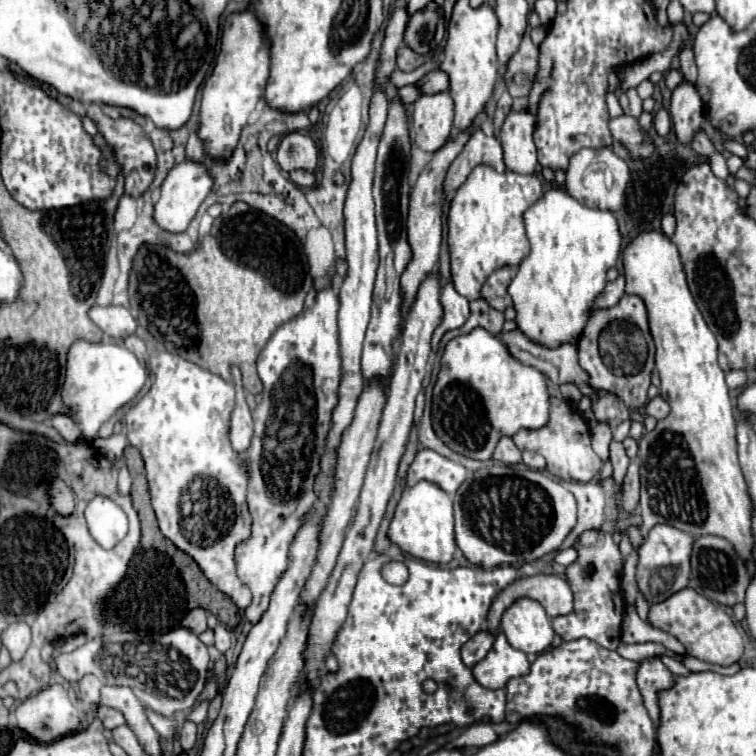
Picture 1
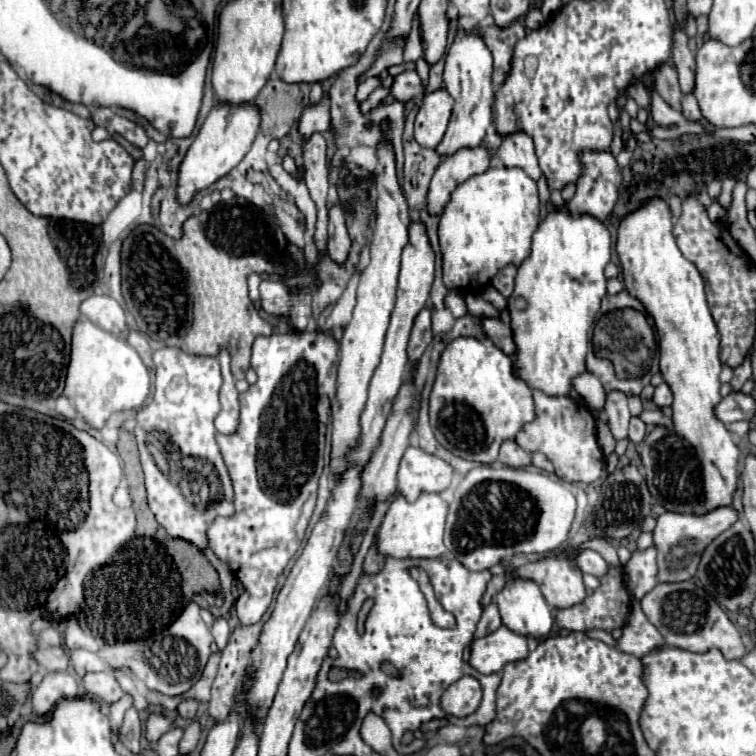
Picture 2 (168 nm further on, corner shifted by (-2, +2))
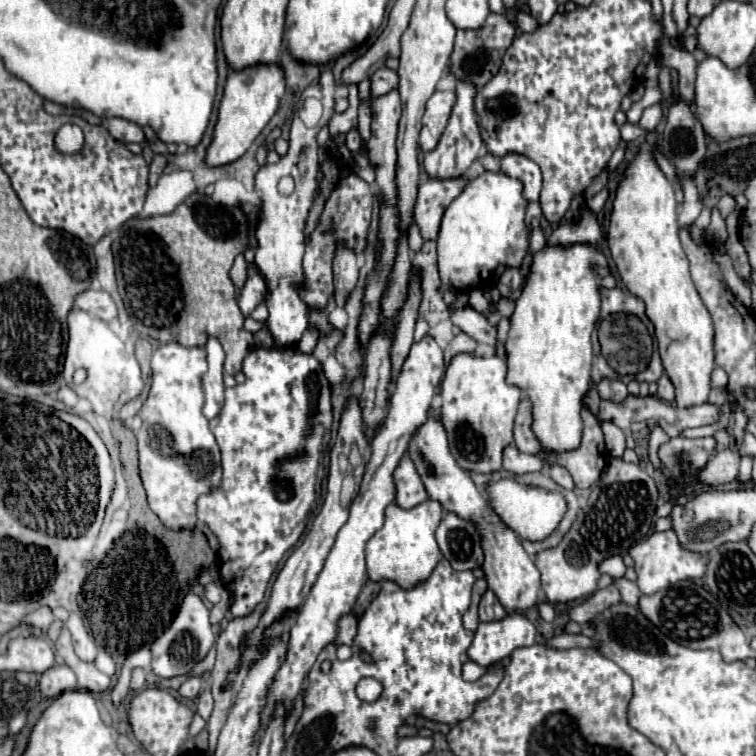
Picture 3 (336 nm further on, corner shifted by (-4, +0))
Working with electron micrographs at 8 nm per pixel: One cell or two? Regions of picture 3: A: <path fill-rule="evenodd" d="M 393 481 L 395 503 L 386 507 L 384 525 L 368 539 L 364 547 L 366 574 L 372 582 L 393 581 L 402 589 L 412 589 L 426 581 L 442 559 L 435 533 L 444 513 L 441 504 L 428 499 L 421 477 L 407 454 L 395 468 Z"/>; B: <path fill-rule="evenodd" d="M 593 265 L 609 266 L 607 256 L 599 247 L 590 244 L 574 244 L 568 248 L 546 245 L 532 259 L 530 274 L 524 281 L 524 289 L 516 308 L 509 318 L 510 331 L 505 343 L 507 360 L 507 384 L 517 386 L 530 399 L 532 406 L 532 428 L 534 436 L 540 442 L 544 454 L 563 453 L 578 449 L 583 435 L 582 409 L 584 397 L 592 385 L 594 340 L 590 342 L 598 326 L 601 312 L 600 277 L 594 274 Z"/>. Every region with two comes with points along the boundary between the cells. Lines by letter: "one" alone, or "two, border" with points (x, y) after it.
A: two, border (427, 499), (409, 508), (395, 504)
B: one

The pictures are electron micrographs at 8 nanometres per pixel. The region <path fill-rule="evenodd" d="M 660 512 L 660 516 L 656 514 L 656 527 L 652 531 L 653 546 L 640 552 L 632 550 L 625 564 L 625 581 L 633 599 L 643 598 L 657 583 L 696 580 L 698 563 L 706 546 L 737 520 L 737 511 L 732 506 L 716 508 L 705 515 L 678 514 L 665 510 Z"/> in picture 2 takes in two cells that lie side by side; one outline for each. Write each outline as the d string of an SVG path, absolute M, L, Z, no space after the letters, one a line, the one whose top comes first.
M732 506L716 508L716 510L709 511L705 515L678 514L677 512L667 512L665 510L660 512L662 513L660 516L656 514L656 527L652 531L653 545L657 551L657 583L676 583L696 580L695 574L697 574L698 563L700 563L702 553L706 549L706 546L716 536L728 530L731 524L737 520L737 511Z
M655 546L645 551L632 550L625 564L625 581L633 599L641 599L657 585L657 551Z

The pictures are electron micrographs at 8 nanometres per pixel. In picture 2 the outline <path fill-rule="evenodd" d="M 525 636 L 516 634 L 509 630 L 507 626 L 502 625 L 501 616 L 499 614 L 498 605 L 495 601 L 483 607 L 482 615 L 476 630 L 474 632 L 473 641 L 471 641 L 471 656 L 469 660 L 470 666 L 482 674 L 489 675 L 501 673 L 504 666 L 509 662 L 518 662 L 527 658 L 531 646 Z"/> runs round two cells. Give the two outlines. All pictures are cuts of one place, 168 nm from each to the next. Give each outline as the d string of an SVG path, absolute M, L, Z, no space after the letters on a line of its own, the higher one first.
M492 601L492 603L489 603L488 606L483 607L482 615L478 625L476 626L473 639L488 636L491 632L498 630L500 626L503 625L499 614L498 605L495 604L495 601Z
M500 626L488 636L471 641L470 666L482 674L501 673L509 662L527 658L531 646L525 636L516 634L507 626Z

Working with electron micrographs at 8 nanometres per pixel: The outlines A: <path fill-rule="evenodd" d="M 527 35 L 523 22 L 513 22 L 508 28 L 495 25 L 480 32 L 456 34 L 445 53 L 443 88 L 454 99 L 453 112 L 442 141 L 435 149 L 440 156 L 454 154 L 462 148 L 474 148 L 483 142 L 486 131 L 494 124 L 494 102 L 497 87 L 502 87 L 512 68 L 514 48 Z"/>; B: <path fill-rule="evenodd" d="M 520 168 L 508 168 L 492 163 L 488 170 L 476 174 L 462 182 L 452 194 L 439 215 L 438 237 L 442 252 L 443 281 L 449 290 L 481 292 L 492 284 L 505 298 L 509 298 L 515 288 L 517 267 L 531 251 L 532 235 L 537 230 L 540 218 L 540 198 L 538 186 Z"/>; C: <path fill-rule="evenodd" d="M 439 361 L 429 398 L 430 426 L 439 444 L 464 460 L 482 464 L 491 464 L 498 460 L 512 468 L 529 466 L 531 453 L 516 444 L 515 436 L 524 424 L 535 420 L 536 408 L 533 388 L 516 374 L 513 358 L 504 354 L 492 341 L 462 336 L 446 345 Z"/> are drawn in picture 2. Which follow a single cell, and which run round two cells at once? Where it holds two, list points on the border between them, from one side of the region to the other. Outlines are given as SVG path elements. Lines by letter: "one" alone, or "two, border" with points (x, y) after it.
A: two, border (480, 32), (492, 57), (493, 71), (491, 81), (496, 87)
B: two, border (516, 267), (511, 263), (504, 265), (491, 278), (491, 283)
C: two, border (514, 439), (505, 439), (499, 445), (497, 459)

